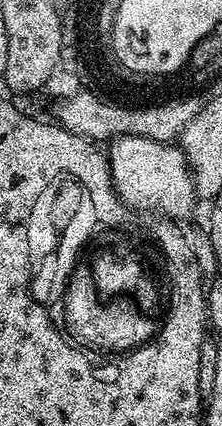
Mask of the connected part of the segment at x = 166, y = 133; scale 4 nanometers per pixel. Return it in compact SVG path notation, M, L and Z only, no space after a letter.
M69 94L56 109L55 120L62 128L72 131L81 137L86 137L95 142L111 141L115 137L144 137L156 142L171 144L183 133L184 128L192 123L192 119L199 113L202 103L192 97L182 97L164 103L152 103L147 111L126 111L120 107L112 107L106 103L96 101L90 95Z

